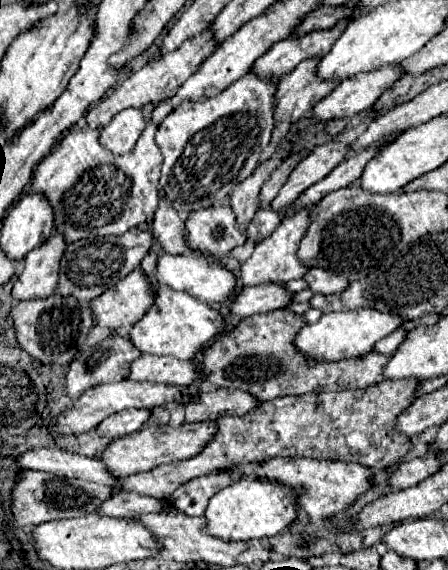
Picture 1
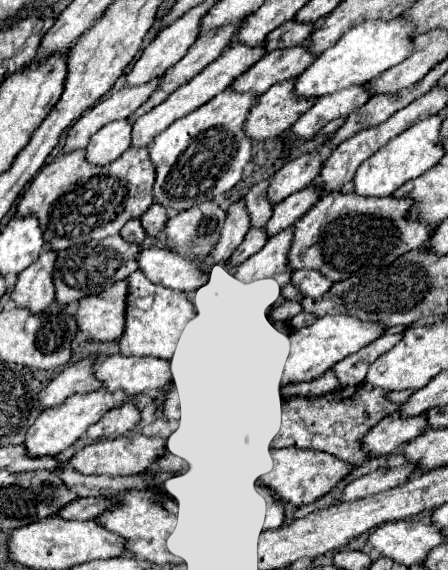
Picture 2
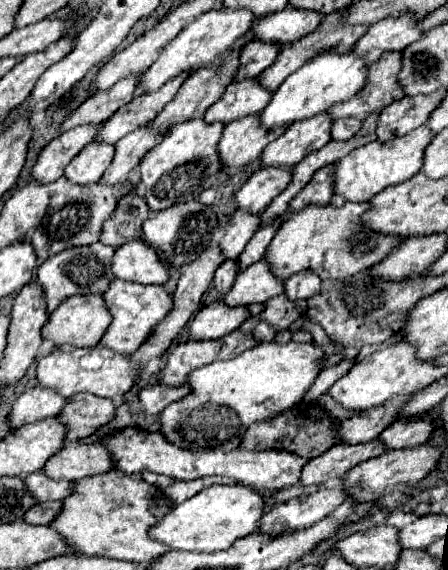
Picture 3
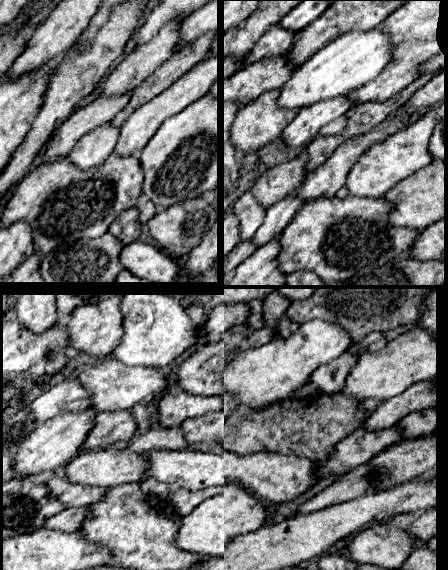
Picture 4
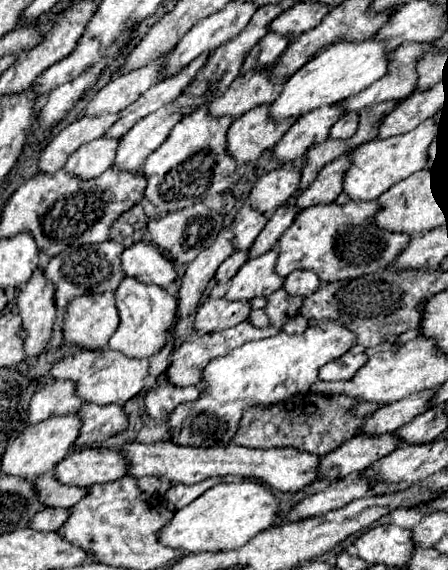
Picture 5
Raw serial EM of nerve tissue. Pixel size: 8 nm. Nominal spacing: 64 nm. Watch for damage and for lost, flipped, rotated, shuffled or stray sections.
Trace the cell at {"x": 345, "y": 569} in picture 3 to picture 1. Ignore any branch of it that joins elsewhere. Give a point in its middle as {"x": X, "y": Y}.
{"x": 368, "y": 561}

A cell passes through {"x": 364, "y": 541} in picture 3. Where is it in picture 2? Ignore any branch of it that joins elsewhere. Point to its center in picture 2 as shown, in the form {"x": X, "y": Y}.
{"x": 406, "y": 542}

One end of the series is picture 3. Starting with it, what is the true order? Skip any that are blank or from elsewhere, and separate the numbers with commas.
3, 5, 4, 2, 1

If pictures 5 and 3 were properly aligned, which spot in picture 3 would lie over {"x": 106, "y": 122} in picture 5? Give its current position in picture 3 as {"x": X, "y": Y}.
{"x": 109, "y": 120}

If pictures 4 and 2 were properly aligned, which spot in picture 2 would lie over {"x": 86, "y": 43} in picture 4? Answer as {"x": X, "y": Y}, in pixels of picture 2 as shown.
{"x": 94, "y": 46}

